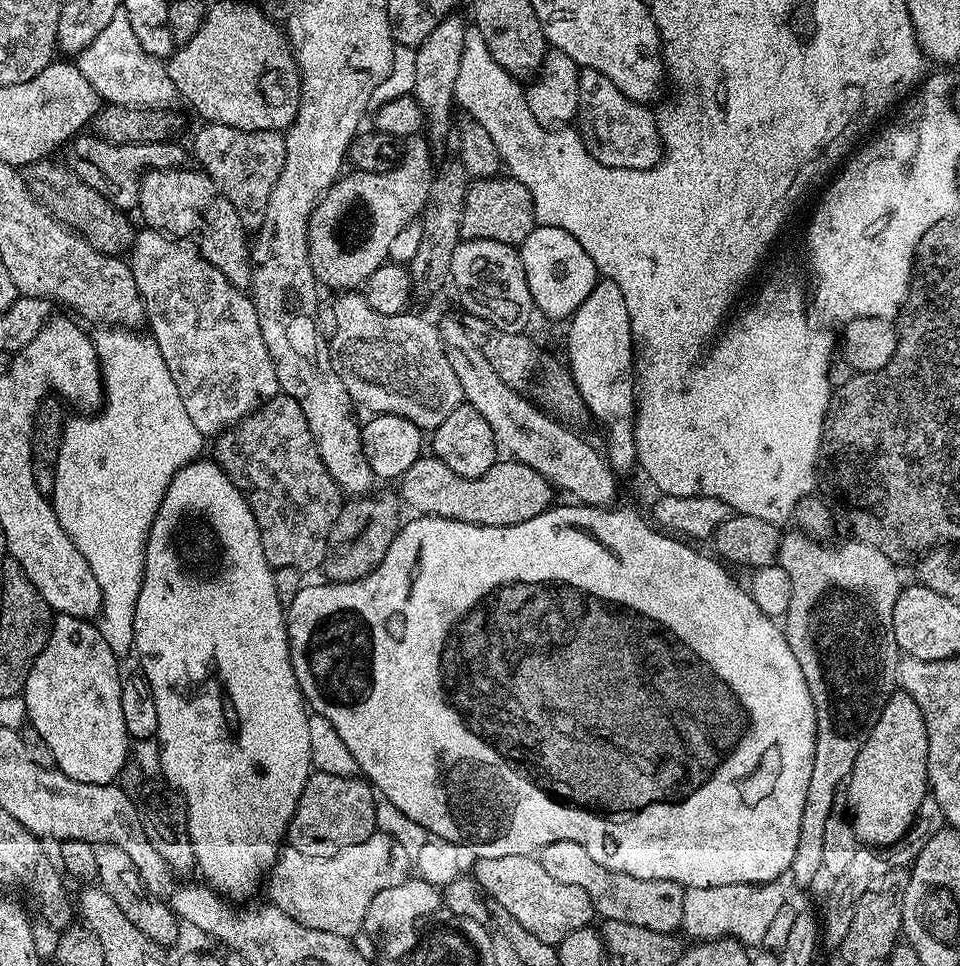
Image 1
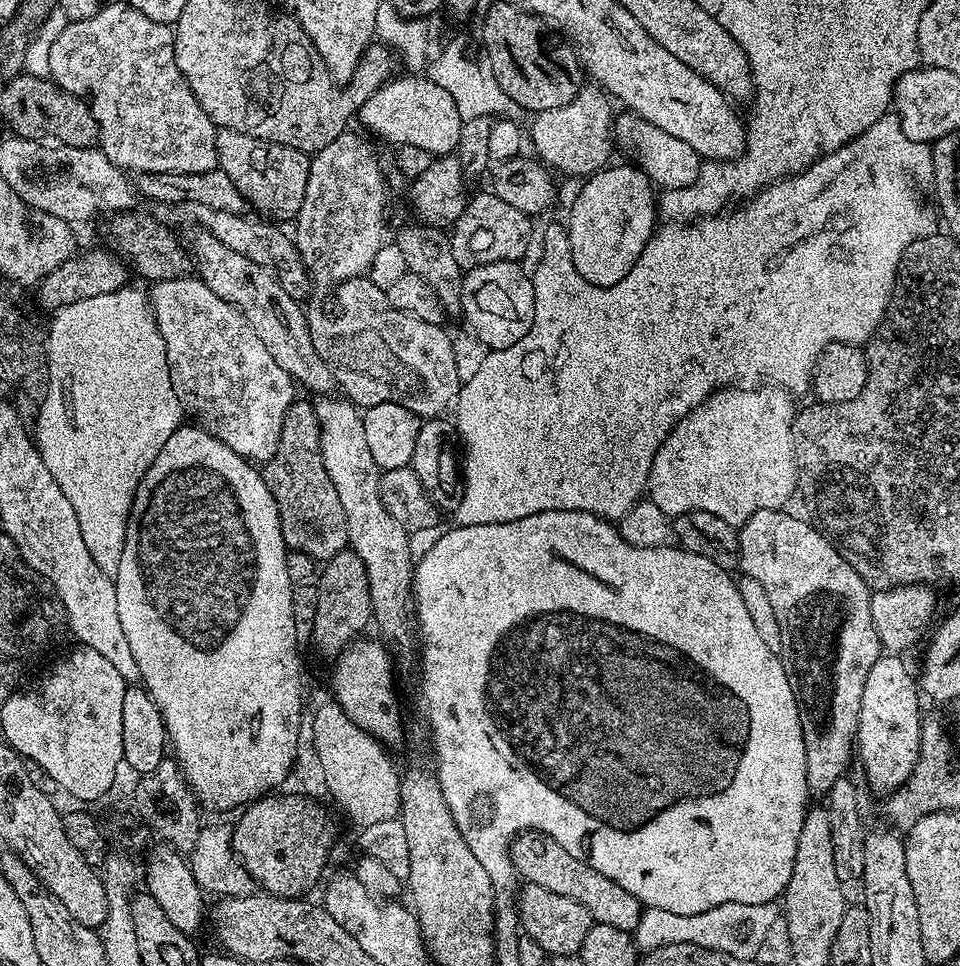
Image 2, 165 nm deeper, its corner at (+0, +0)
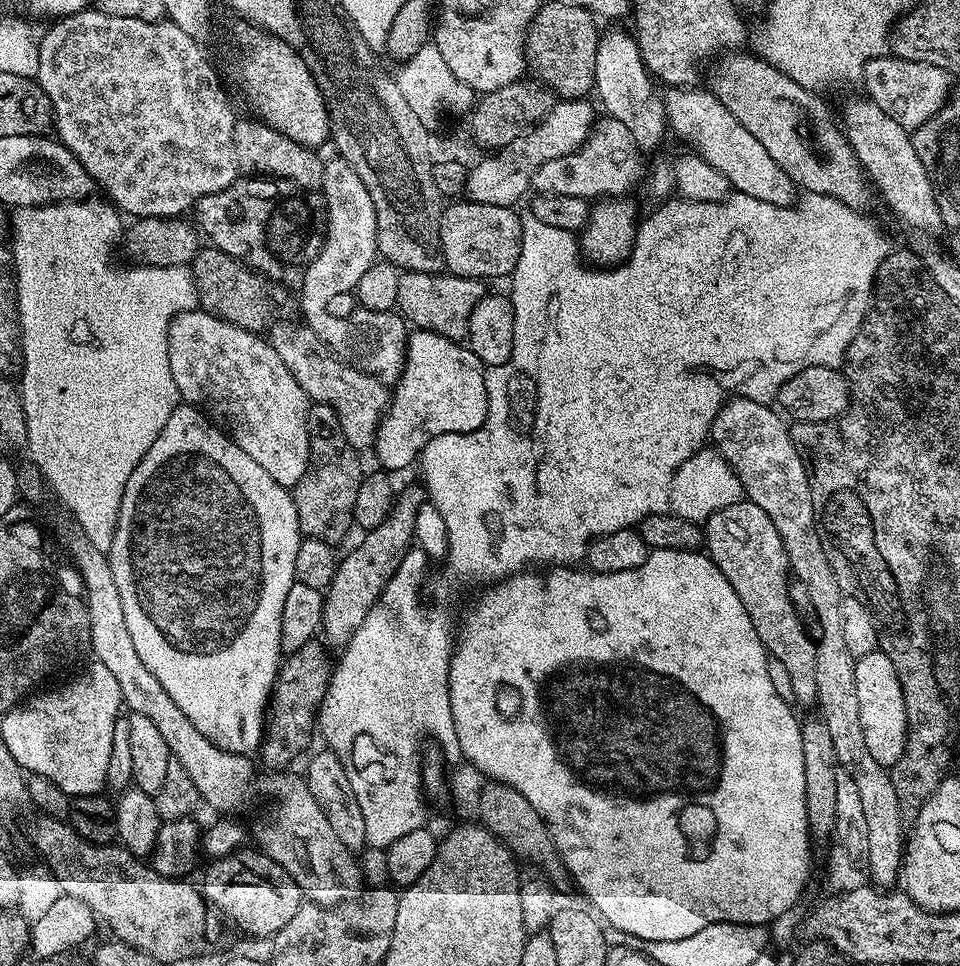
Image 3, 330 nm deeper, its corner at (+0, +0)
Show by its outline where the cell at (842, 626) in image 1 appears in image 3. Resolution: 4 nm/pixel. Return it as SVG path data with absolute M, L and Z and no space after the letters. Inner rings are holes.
M741 498L737 504L726 506L722 510L712 513L712 517L703 521L702 531L706 555L726 574L726 582L734 586L734 594L742 598L742 606L746 606L746 614L750 614L750 622L754 622L754 630L758 630L758 638L762 646L768 650L769 657L780 660L786 666L794 688L794 701L799 704L816 704L816 646L813 637L808 636L796 608L792 605L792 596L788 593L788 580L790 584L790 569L788 555L784 549L782 538L770 522L770 514L762 510L754 501Z

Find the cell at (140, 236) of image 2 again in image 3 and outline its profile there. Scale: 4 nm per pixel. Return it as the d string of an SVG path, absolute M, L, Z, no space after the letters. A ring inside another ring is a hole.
M215 246L201 247L190 265L190 271L196 281L196 298L203 311L248 332L260 334L269 327L273 319L272 292L268 289L269 281L261 273Z

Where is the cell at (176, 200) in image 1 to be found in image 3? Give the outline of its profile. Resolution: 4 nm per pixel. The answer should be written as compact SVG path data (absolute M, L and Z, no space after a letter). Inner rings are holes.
M299 319L296 320L273 323L266 332L268 343L278 354L278 358L286 362L286 370L290 370L294 382L302 386L309 401L328 404L334 414L338 414L338 422L342 422L342 434L346 434L346 442L350 442L350 446L357 450L371 449L376 431L388 409L389 385L341 360L316 336L314 330Z

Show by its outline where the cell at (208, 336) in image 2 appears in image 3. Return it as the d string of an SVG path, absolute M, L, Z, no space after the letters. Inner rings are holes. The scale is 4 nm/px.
M193 310L179 312L173 318L168 331L168 353L170 374L174 374L174 386L178 386L181 401L200 409L216 427L224 429L235 444L242 446L242 450L274 478L274 482L289 490L295 488L306 474L308 459L312 456L308 433L310 401L267 339L209 312Z

